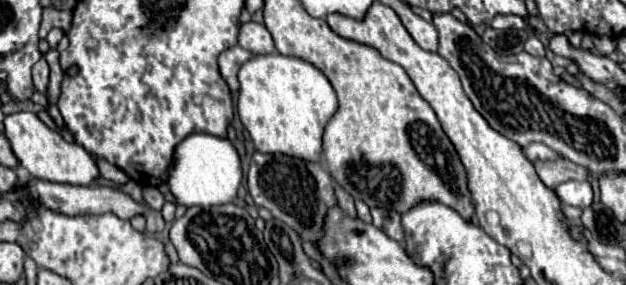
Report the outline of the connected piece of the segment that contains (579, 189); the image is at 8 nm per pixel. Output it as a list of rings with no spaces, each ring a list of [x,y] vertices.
[[[565,181],[557,185],[555,193],[561,199],[561,203],[581,207],[581,209],[589,207],[589,203],[593,201],[593,191],[589,181]]]

